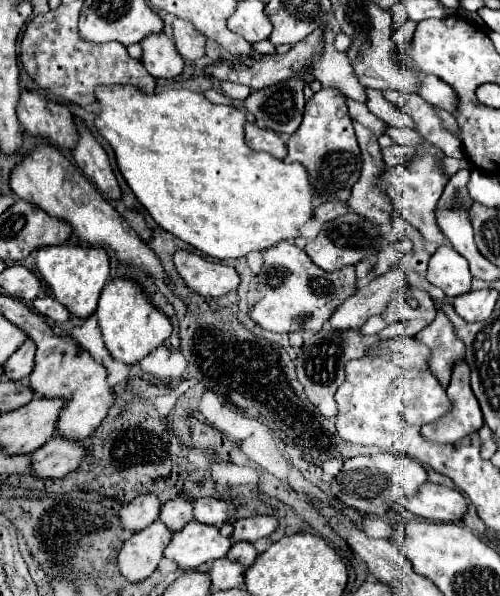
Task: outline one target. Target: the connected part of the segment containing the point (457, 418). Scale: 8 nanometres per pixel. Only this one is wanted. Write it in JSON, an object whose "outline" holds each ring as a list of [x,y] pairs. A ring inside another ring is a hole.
{"outline":[[[457,360],[453,366],[451,384],[447,388],[447,396],[453,402],[453,412],[433,424],[425,424],[421,428],[421,436],[425,440],[435,444],[453,444],[479,432],[483,426],[483,414],[471,390],[469,374],[467,362]]]}

